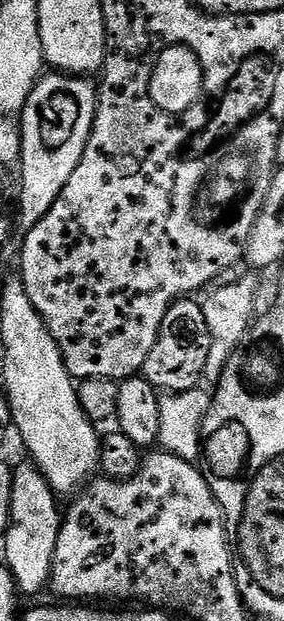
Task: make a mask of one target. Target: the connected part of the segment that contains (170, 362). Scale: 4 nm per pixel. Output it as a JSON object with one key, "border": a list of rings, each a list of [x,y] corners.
{"border":[[[191,297],[175,302],[165,313],[161,329],[141,375],[163,393],[176,393],[198,388],[204,382],[206,362],[211,345],[209,327],[202,306]]]}

